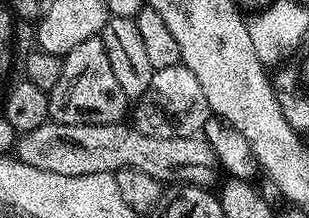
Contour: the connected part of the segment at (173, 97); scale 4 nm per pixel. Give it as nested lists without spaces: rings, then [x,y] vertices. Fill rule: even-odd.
[[[184,64],[167,66],[153,72],[151,83],[146,93],[137,102],[132,113],[133,126],[148,137],[158,137],[159,140],[173,140],[174,137],[197,136],[212,114],[209,102],[203,96],[199,82],[195,80],[194,73],[186,69]]]

